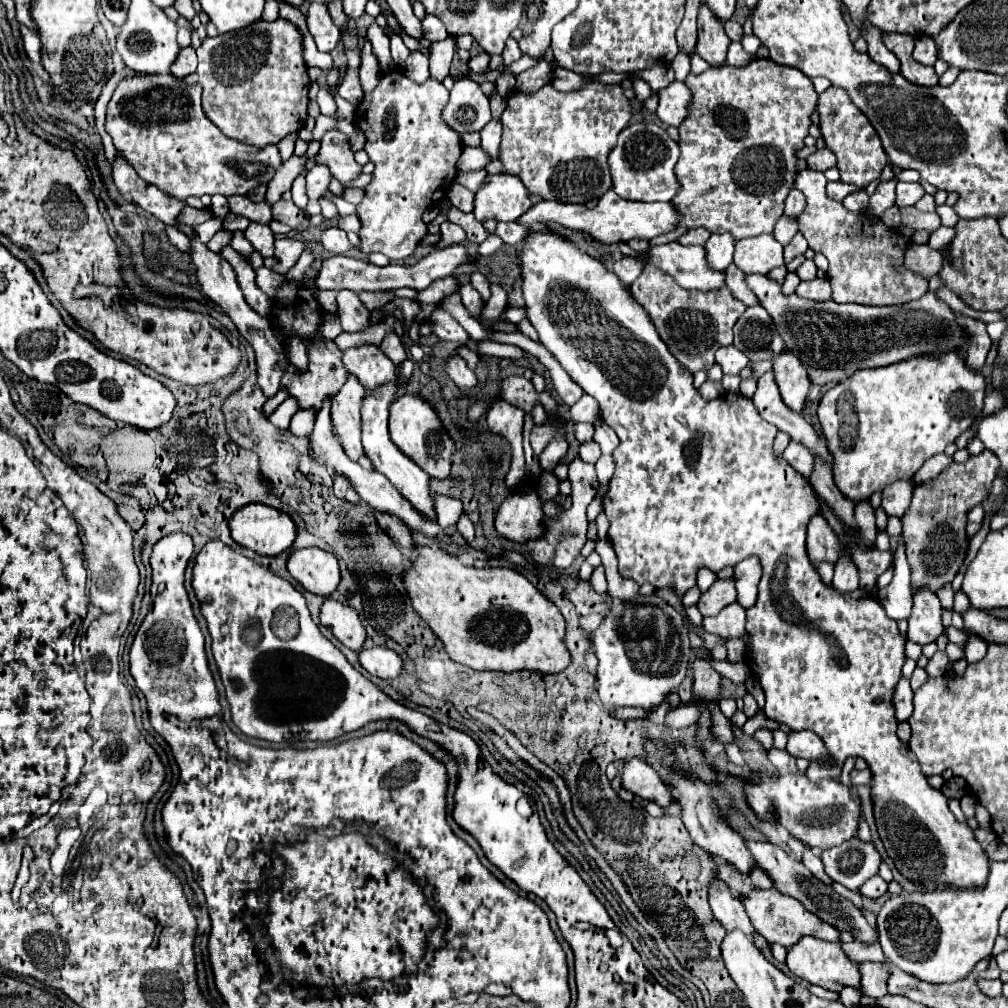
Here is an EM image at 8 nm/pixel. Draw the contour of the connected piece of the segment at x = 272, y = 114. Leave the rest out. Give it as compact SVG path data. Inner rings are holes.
M260 18L254 24L206 38L198 52L198 76L202 86L202 110L206 118L216 124L228 138L234 138L242 144L262 148L266 144L278 144L288 132L300 130L306 120L308 106L308 68L304 62L302 50L302 32L300 28L284 18L272 22Z

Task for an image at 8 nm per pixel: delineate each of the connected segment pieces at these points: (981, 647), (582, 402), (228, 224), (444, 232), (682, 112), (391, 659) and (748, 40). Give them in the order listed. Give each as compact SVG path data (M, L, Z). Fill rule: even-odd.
M964 630L964 632L966 632L966 636L968 636L968 640L966 640L966 644L964 644L964 656L966 656L966 660L968 660L968 662L976 662L976 660L984 658L986 648L988 648L988 642L982 640L978 634L974 634L974 632L970 632L970 630Z
M584 394L584 396L578 400L578 404L572 404L572 406L570 406L570 416L572 416L574 422L592 422L592 424L594 424L594 422L600 420L598 402L596 402L592 396Z
M232 212L224 218L224 228L226 228L226 230L246 230L248 224L250 224L248 218L236 216L236 214L232 214Z
M442 222L442 226L440 226L440 242L436 242L438 248L460 244L462 240L464 240L464 230L458 224Z
M674 80L670 86L662 88L656 92L658 98L660 98L660 106L658 106L658 118L664 122L664 124L670 124L670 126L678 126L684 116L686 116L686 108L688 108L688 102L690 102L690 90L684 82L678 82Z
M384 646L364 650L360 654L360 664L372 676L378 676L378 678L384 678L384 680L394 680L404 670L404 662L402 662L400 654L392 648L384 648Z
M746 34L746 36L743 36L742 38L742 46L744 46L744 50L746 50L750 56L756 58L756 54L758 54L762 42L760 42L754 34Z

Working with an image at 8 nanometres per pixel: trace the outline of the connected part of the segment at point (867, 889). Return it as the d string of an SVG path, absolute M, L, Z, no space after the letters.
M876 874L876 876L872 876L872 880L868 880L868 882L860 888L860 894L862 894L862 896L868 896L868 898L880 898L880 896L886 894L886 890L888 890L888 884Z

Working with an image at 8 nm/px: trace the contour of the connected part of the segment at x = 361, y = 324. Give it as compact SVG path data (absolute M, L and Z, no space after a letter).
M338 290L338 320L346 332L360 332L368 324L370 310L364 306L364 302L358 298L352 290Z

